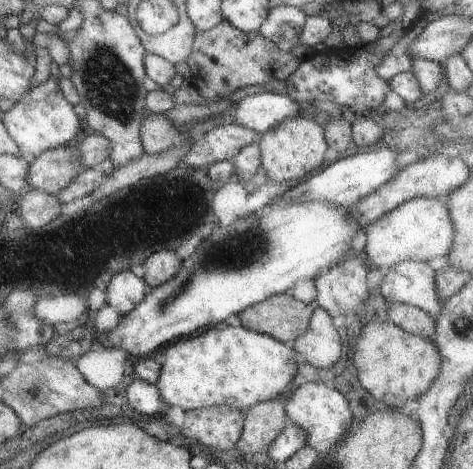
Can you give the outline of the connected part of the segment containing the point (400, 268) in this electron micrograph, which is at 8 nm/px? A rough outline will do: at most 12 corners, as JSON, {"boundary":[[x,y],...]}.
{"boundary":[[427,263],[385,270],[380,293],[434,315],[442,307]]}

